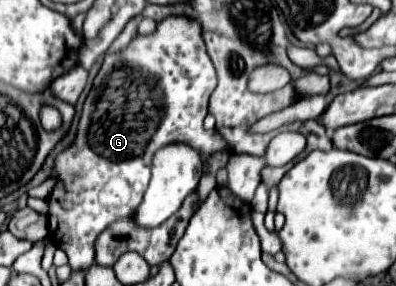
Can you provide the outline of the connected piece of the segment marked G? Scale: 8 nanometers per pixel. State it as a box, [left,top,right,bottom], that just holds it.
[45,16,229,270]

